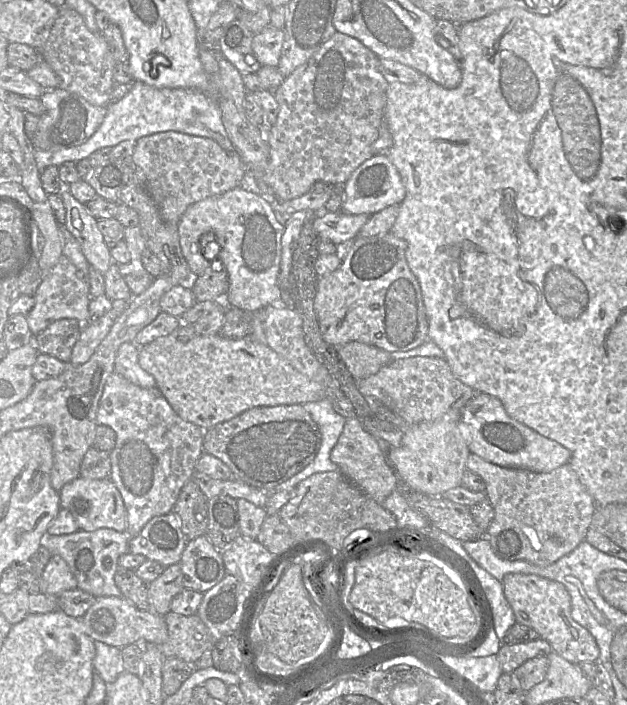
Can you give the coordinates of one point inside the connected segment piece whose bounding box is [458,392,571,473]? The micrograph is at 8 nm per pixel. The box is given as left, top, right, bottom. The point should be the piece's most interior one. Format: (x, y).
(488, 430)

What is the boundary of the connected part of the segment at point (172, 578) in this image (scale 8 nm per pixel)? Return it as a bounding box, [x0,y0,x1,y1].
[148,563,184,616]

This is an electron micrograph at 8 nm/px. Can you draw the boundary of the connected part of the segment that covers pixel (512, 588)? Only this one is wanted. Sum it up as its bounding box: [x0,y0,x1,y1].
[502,573,600,664]

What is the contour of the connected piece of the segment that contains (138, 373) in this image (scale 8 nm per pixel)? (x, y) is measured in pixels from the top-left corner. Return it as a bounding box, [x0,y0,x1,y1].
[114,343,156,388]

